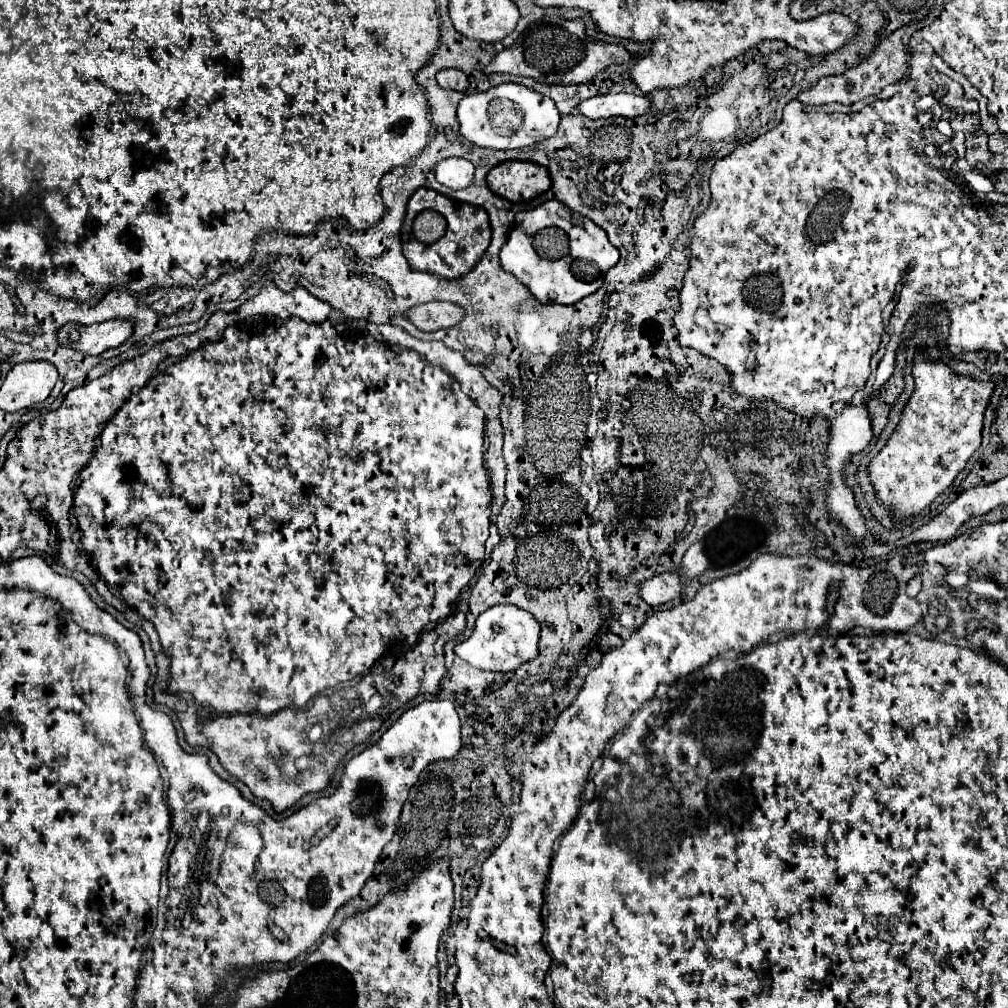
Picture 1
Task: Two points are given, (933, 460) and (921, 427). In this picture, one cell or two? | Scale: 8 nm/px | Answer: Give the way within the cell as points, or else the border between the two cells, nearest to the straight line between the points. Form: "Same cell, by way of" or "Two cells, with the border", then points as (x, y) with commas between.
Same cell, by way of (936, 449)

